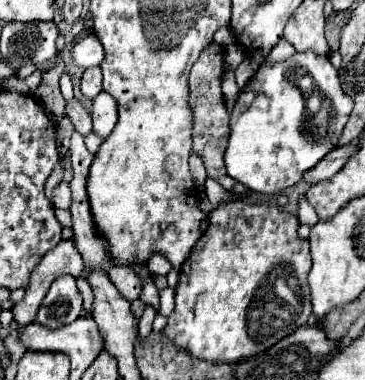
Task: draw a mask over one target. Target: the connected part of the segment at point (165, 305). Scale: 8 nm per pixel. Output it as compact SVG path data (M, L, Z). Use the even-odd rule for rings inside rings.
M167 286L165 289L159 291L160 295L160 308L158 311L159 315L168 317L172 307L174 307L174 290Z

